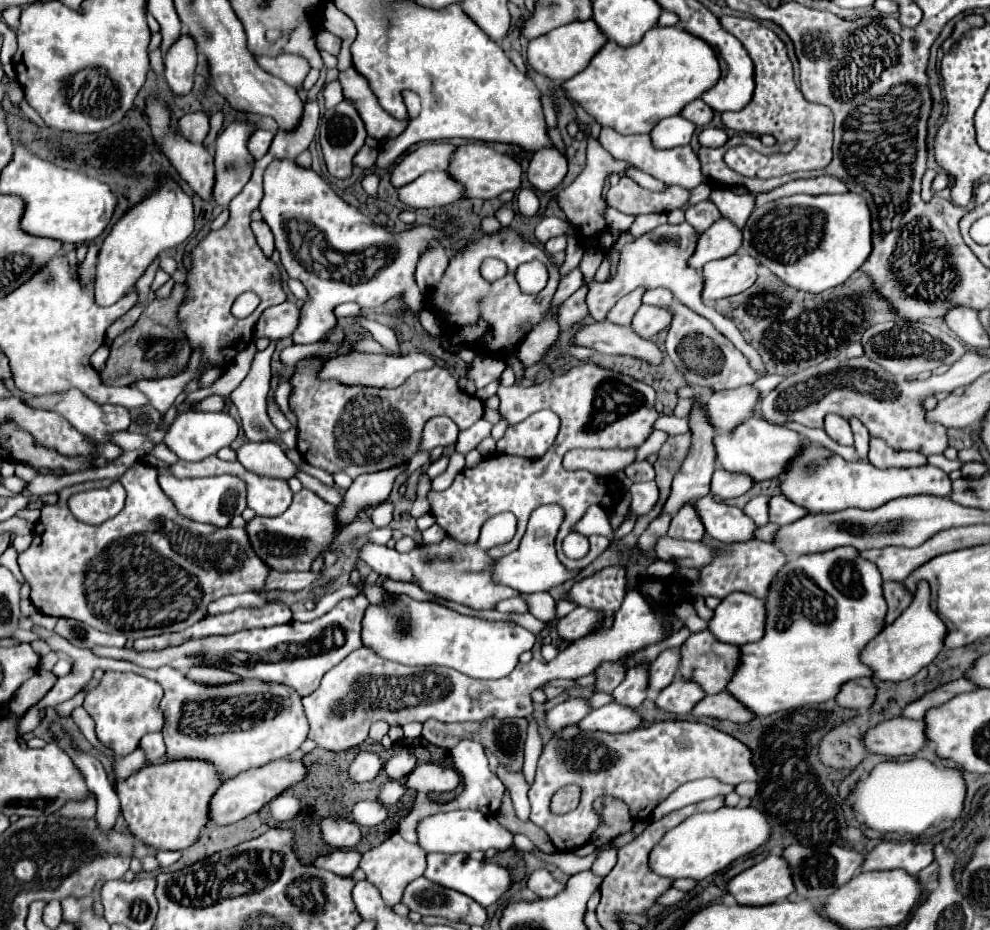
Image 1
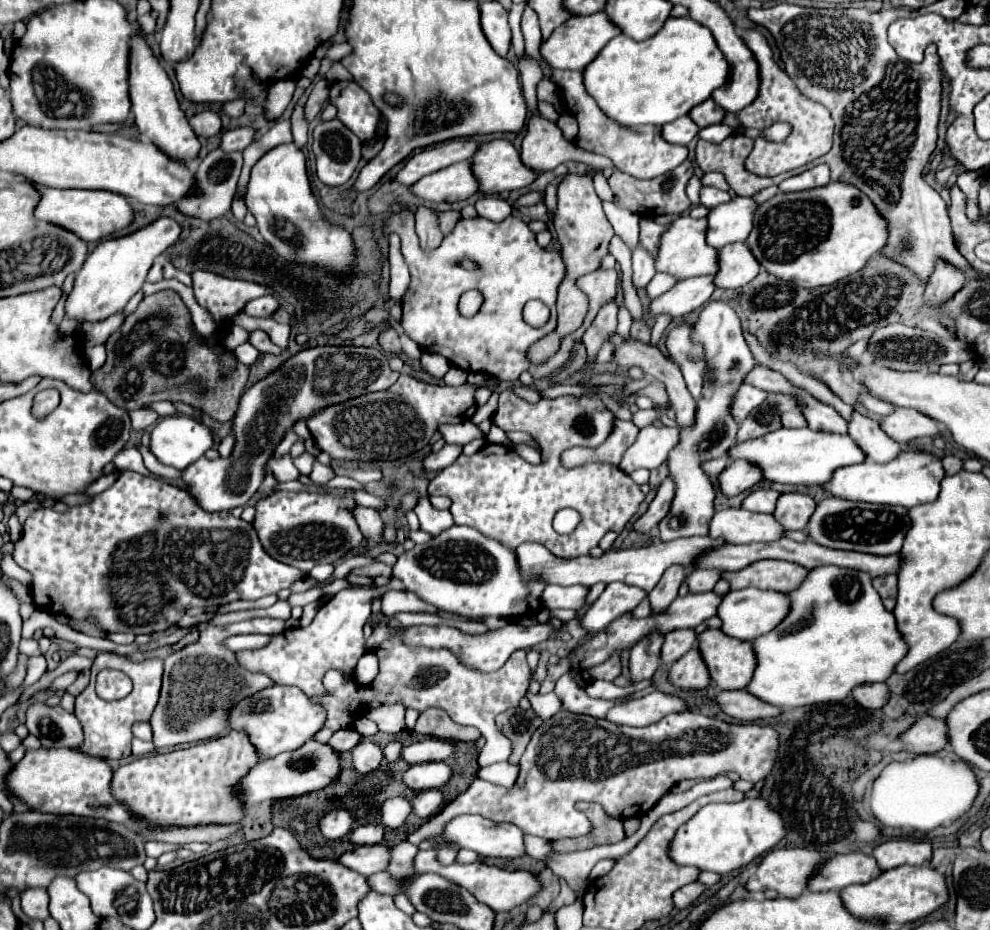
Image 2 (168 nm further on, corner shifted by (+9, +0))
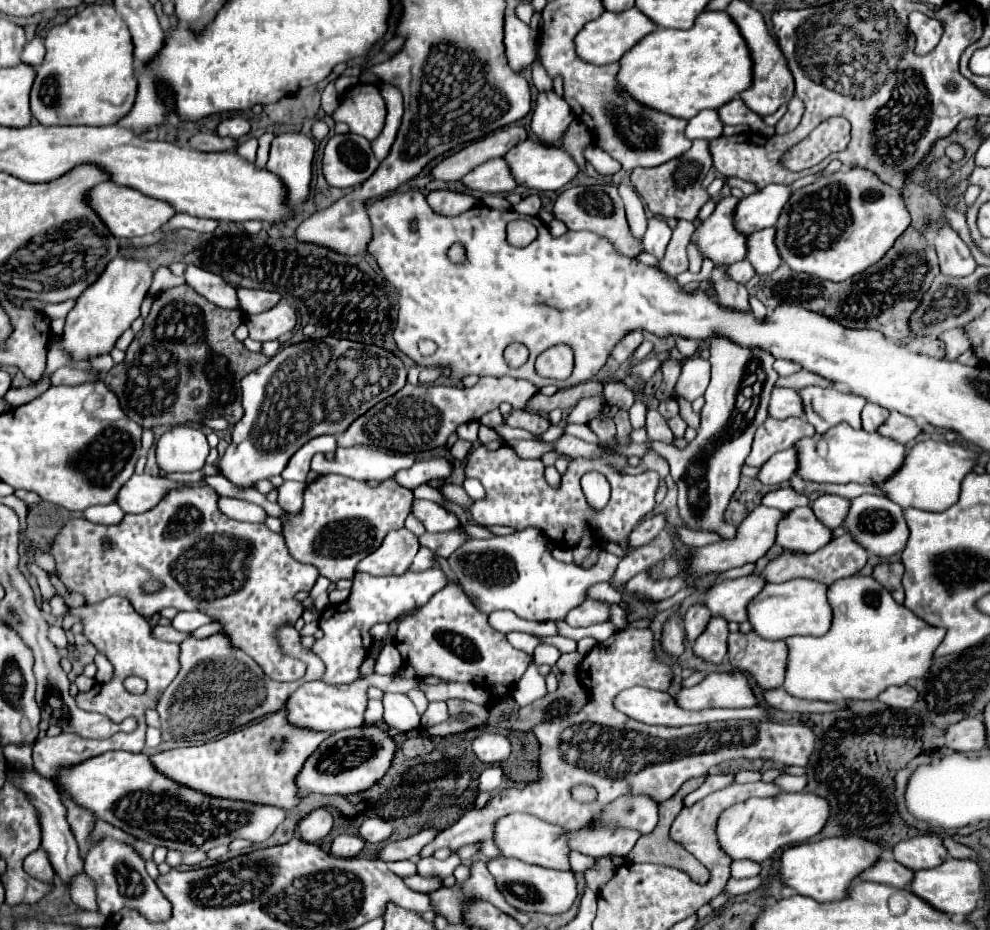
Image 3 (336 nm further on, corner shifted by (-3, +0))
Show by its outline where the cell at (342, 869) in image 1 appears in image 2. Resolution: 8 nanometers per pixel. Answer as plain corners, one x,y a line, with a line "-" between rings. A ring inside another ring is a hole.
374,844
374,846
356,846
354,850
350,852
344,852
340,858
338,858
340,864
364,874
364,876
370,876
370,874
376,874
376,872
382,872
388,868
388,862
390,862
390,848
388,846
382,846
382,844

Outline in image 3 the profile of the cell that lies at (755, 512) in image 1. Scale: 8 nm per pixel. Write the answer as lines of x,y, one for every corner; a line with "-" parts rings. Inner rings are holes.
778,486
762,498
762,506
778,508
780,512
790,512
794,510
794,506
808,506
808,504
810,504
808,496
792,490
790,486

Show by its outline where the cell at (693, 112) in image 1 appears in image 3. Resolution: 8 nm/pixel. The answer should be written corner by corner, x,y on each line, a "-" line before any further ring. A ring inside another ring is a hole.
734,98
732,102
726,102
726,106
718,108
718,116
722,124
726,126
750,126
754,132
760,132
764,136
772,136
774,128
766,126
758,114
748,110
740,98

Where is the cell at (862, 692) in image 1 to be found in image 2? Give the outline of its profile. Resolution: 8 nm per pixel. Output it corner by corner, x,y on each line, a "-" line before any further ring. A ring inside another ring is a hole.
862,684
852,690
856,702
870,710
882,708
890,700
890,688
886,684

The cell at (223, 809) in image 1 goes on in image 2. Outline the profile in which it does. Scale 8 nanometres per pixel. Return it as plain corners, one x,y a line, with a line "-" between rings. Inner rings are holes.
314,738
308,740
302,748
278,754
274,758
268,758
254,766
244,778
242,778
242,800
246,806
258,804
264,800
286,800
302,794
310,794
316,790
326,788
330,782
340,778
342,766
340,766
340,750
334,750
330,744
316,742

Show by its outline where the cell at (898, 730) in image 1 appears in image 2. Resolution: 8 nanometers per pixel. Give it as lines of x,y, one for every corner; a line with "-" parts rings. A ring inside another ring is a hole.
922,716
908,732
902,734
900,740
906,742
908,750
914,754
934,754
948,746
946,720

